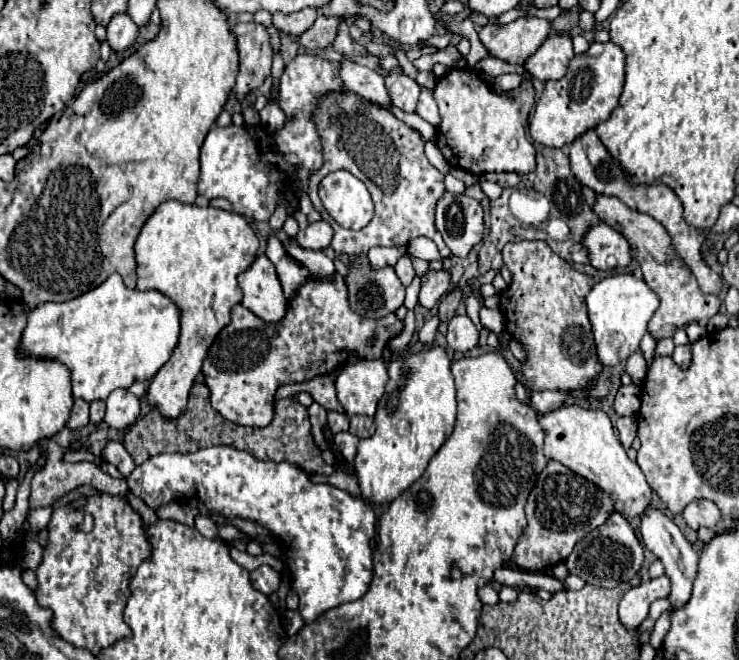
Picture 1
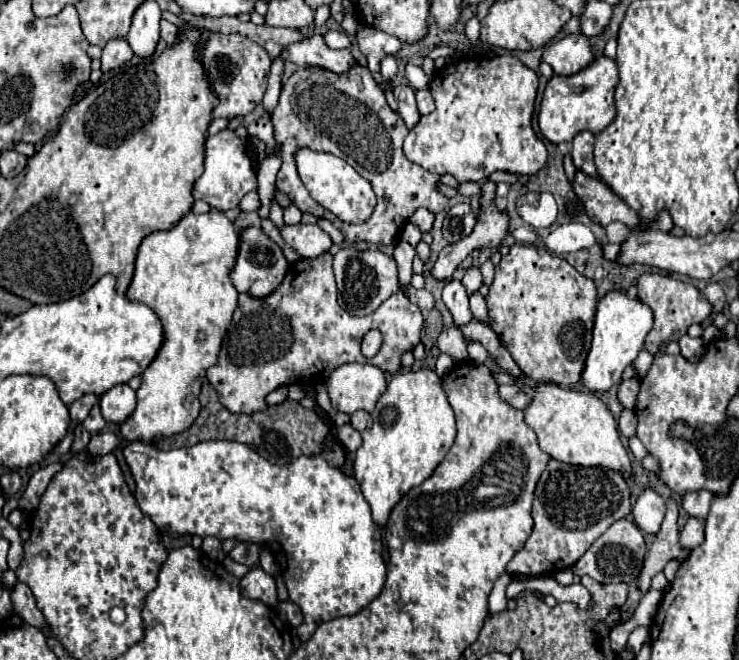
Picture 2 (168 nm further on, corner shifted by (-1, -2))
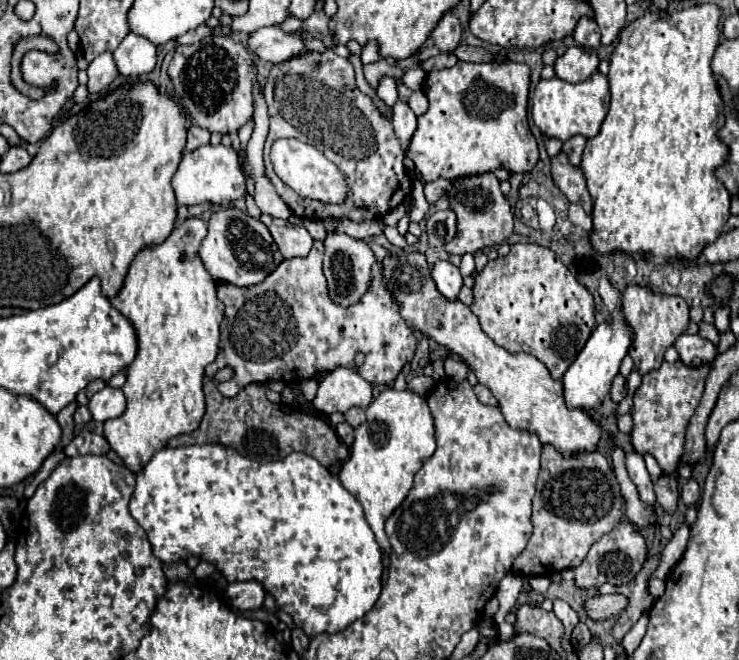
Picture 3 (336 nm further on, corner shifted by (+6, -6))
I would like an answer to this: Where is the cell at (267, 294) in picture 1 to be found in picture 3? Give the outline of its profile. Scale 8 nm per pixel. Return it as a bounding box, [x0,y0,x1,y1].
[198,207,284,287]

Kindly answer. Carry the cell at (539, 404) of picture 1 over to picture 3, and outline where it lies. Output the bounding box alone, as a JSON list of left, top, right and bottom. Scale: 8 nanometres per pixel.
[474,383,496,405]

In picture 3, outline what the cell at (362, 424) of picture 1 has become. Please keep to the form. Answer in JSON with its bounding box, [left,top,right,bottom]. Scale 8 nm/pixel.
[344,407,366,427]

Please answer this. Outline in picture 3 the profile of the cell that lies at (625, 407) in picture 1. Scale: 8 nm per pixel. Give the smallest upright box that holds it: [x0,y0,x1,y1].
[612,373,626,403]

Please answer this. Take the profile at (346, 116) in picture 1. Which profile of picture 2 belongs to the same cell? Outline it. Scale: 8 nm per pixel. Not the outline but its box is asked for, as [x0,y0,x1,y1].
[273,67,449,245]

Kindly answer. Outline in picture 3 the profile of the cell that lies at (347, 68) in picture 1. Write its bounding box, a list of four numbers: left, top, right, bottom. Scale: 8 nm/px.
[248,27,306,63]

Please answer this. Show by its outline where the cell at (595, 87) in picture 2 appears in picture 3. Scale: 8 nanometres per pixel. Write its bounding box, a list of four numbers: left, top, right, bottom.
[532,73,609,141]

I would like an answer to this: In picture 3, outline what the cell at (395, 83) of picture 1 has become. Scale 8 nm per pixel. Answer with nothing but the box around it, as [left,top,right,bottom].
[392,101,416,151]

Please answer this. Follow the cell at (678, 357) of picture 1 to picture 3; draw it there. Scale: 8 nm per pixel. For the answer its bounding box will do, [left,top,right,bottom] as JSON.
[674,333,716,367]

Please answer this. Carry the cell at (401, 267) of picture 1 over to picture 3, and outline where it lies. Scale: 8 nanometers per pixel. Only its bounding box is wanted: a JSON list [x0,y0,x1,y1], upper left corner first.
[382,251,600,455]

